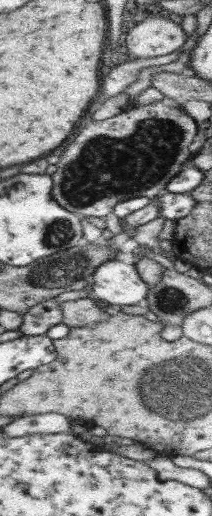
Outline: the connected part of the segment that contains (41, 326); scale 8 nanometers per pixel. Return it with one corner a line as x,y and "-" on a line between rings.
48,298
21,315
21,324
17,331
21,336
39,336
56,324
63,323
63,309
61,303

